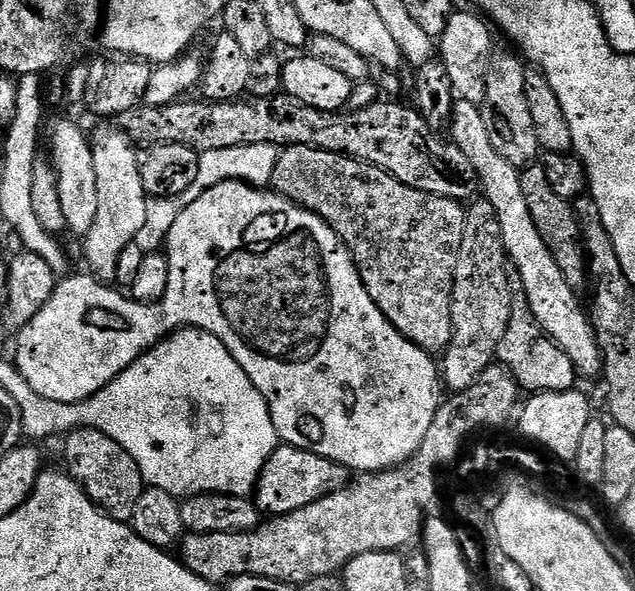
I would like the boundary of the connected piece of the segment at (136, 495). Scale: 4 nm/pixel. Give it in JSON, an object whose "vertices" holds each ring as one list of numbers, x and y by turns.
{"vertices":[[82,427,65,436,65,470,81,485,86,495,101,511,116,521,130,523,136,513,136,501,140,501,144,490,142,474,136,461,112,437,91,427]]}

